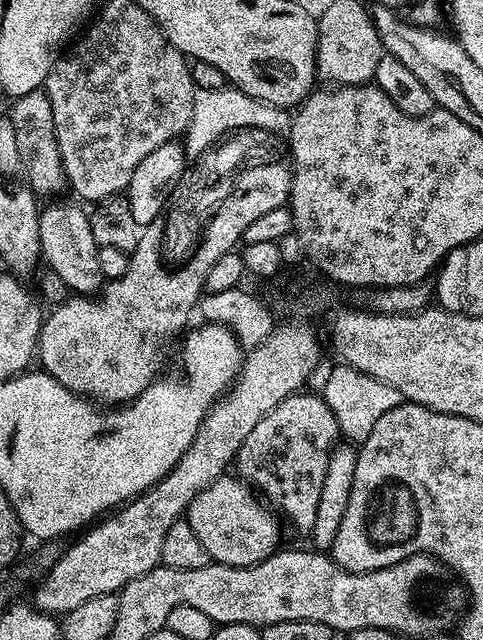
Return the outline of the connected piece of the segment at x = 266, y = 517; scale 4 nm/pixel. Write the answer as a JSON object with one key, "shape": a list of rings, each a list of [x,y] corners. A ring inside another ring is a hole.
{"shape":[[[234,475],[216,479],[216,483],[204,487],[204,491],[192,499],[184,517],[189,521],[192,531],[196,531],[196,539],[204,543],[204,551],[208,551],[211,562],[220,565],[255,565],[272,556],[280,545],[279,518],[259,500],[251,486]]]}

